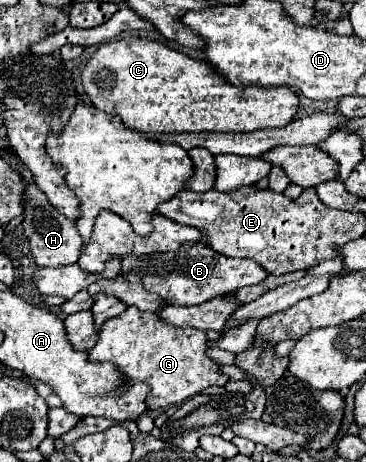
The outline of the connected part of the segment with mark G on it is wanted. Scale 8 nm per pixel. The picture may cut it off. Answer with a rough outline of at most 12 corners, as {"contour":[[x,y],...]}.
{"contour":[[127,307],[89,359],[147,383],[147,409],[227,383],[205,331]]}

